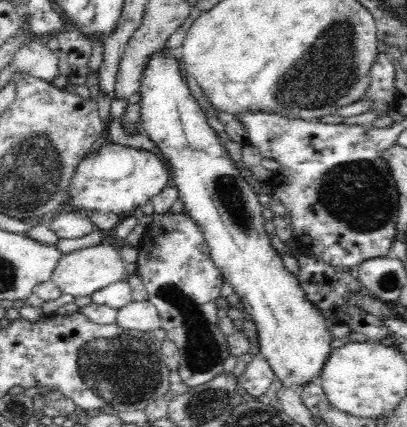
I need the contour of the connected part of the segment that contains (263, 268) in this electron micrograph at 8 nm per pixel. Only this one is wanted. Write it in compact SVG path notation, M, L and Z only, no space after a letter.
M163 47L156 54L150 54L138 93L141 130L160 148L160 157L171 171L170 184L178 189L182 198L183 212L190 215L196 226L202 229L204 239L210 247L210 259L220 269L224 282L234 287L234 300L248 313L249 319L255 322L260 356L269 362L275 378L282 381L284 388L300 390L304 384L320 378L320 372L333 349L330 343L334 337L328 329L332 322L324 318L322 310L318 310L305 297L297 276L284 267L281 256L270 244L272 233L266 228L266 221L261 216L262 204L258 201L258 195L251 184L237 172L226 145L220 141L221 135L208 125L202 106L197 101L197 94L192 92L181 75L176 49L167 50Z

